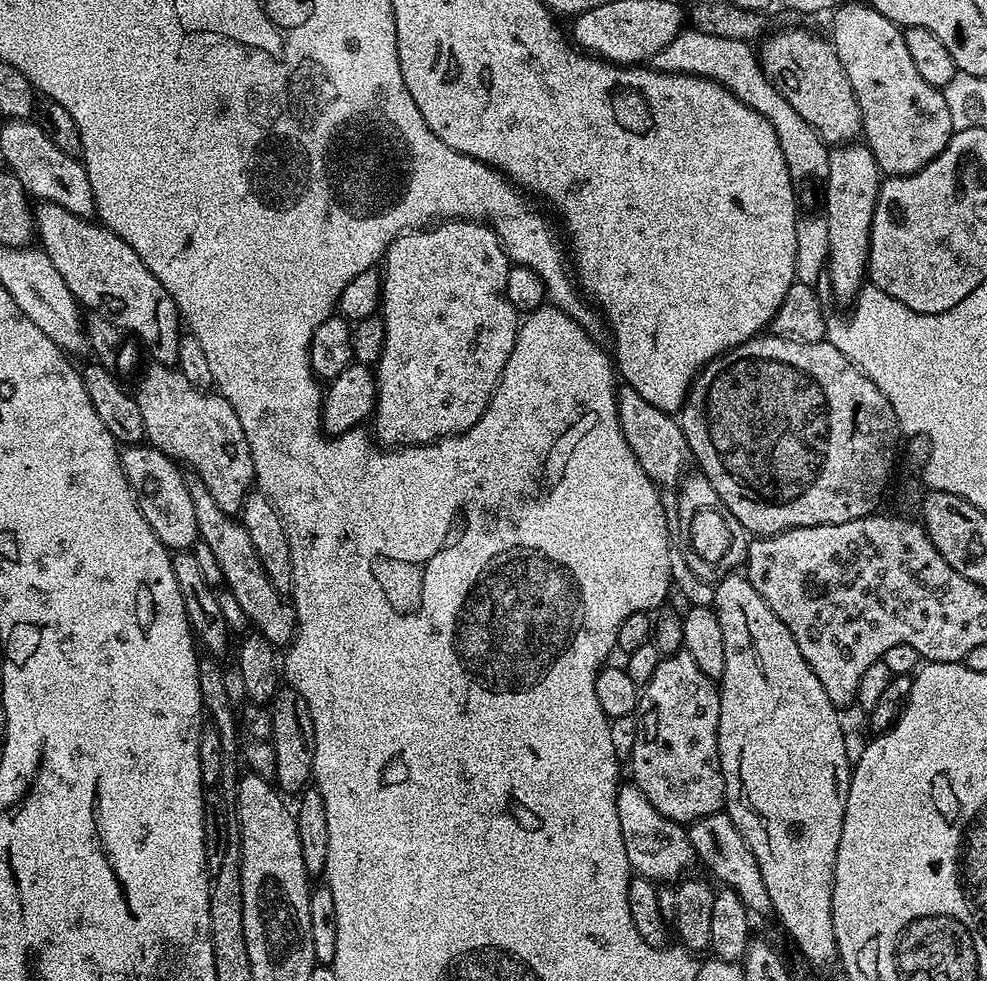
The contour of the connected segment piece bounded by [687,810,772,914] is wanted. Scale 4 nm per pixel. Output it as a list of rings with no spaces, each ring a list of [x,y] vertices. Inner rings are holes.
[[[721,810],[704,816],[700,820],[693,820],[687,825],[690,846],[694,846],[696,859],[702,865],[705,864],[714,875],[721,881],[723,887],[734,890],[749,913],[772,912],[772,903],[770,894],[766,890],[766,882],[762,882],[762,870],[758,870],[758,862],[754,854],[749,850],[747,842],[742,838],[738,826],[727,814],[727,811]]]

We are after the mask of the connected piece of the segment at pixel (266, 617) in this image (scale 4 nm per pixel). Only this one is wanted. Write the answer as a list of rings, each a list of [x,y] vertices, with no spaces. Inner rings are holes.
[[[189,479],[188,489],[194,502],[194,514],[198,518],[200,539],[206,542],[206,546],[210,546],[214,558],[218,558],[224,584],[242,606],[249,625],[274,646],[291,644],[296,631],[296,610],[266,578],[266,570],[262,570],[262,562],[258,562],[258,554],[250,542],[250,534],[246,534],[243,523],[235,515],[224,512],[222,506],[214,502],[214,494],[210,494],[210,490],[206,490],[200,480]]]

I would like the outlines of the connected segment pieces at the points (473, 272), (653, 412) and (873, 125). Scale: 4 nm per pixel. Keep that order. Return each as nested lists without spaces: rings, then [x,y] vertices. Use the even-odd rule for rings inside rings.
[[[445,220],[423,230],[406,232],[403,236],[388,245],[382,261],[382,279],[380,282],[379,311],[384,317],[384,345],[380,351],[380,360],[374,366],[376,374],[376,432],[374,436],[384,446],[411,446],[413,444],[434,444],[444,436],[459,436],[470,426],[474,426],[488,409],[492,395],[502,380],[502,370],[510,350],[514,350],[516,332],[520,329],[518,309],[506,298],[506,278],[510,261],[494,234],[492,227],[477,224],[474,220]]]
[[[620,394],[616,398],[618,422],[622,438],[626,438],[626,446],[630,446],[636,461],[651,481],[664,488],[675,487],[683,479],[687,471],[685,468],[691,461],[691,452],[680,429],[679,419],[658,410],[658,406],[650,406],[646,398],[635,394],[627,395]]]
[[[845,2],[836,8],[830,17],[832,17],[832,33],[830,33],[832,46],[838,54],[838,62],[842,62],[846,70],[846,78],[850,78],[854,98],[860,107],[862,136],[874,154],[881,173],[889,177],[909,176],[920,172],[931,160],[938,158],[938,154],[942,154],[953,133],[950,108],[946,104],[943,91],[930,86],[930,82],[925,82],[918,75],[918,70],[906,50],[904,33],[900,25],[878,14],[878,10],[874,10],[871,3]]]

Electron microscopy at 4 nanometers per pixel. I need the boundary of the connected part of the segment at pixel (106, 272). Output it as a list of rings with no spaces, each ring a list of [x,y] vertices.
[[[37,203],[34,217],[38,240],[40,236],[39,247],[46,258],[54,262],[54,270],[62,274],[62,282],[66,282],[77,304],[87,311],[89,308],[97,312],[92,314],[109,320],[121,333],[136,332],[155,363],[175,365],[182,335],[180,312],[162,282],[150,274],[142,258],[103,224],[70,214],[70,210],[62,210],[57,204]]]

